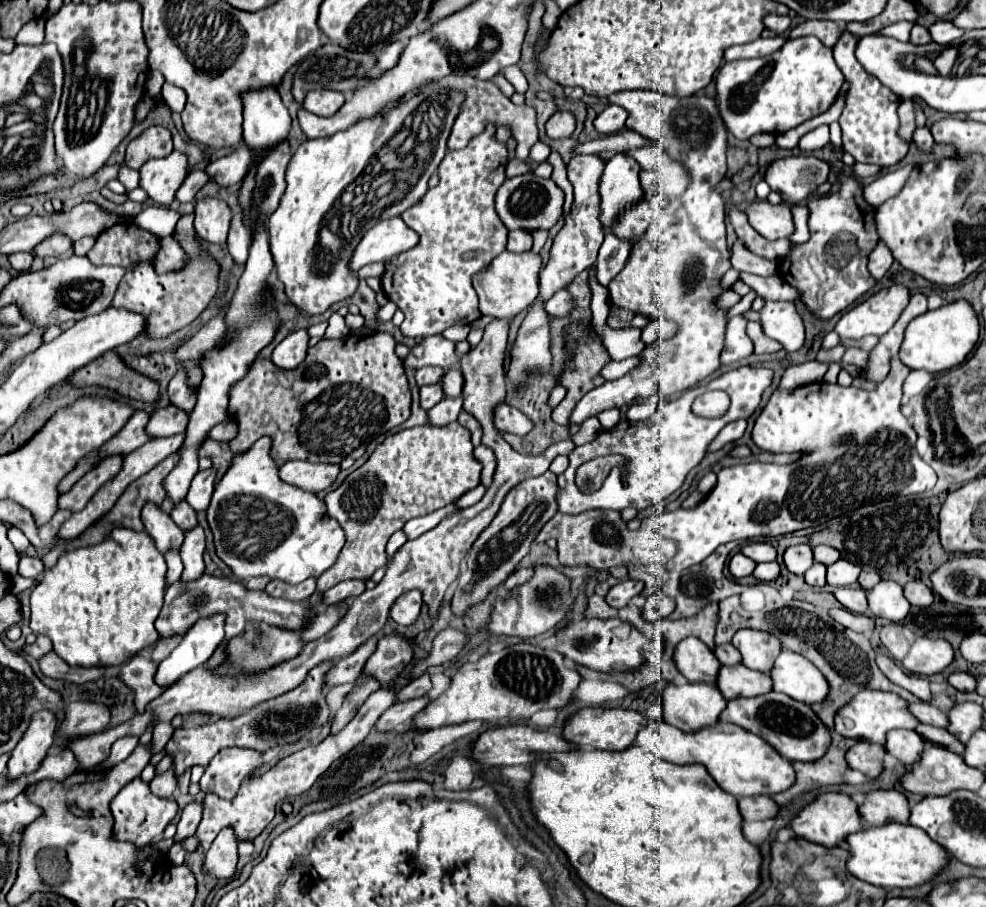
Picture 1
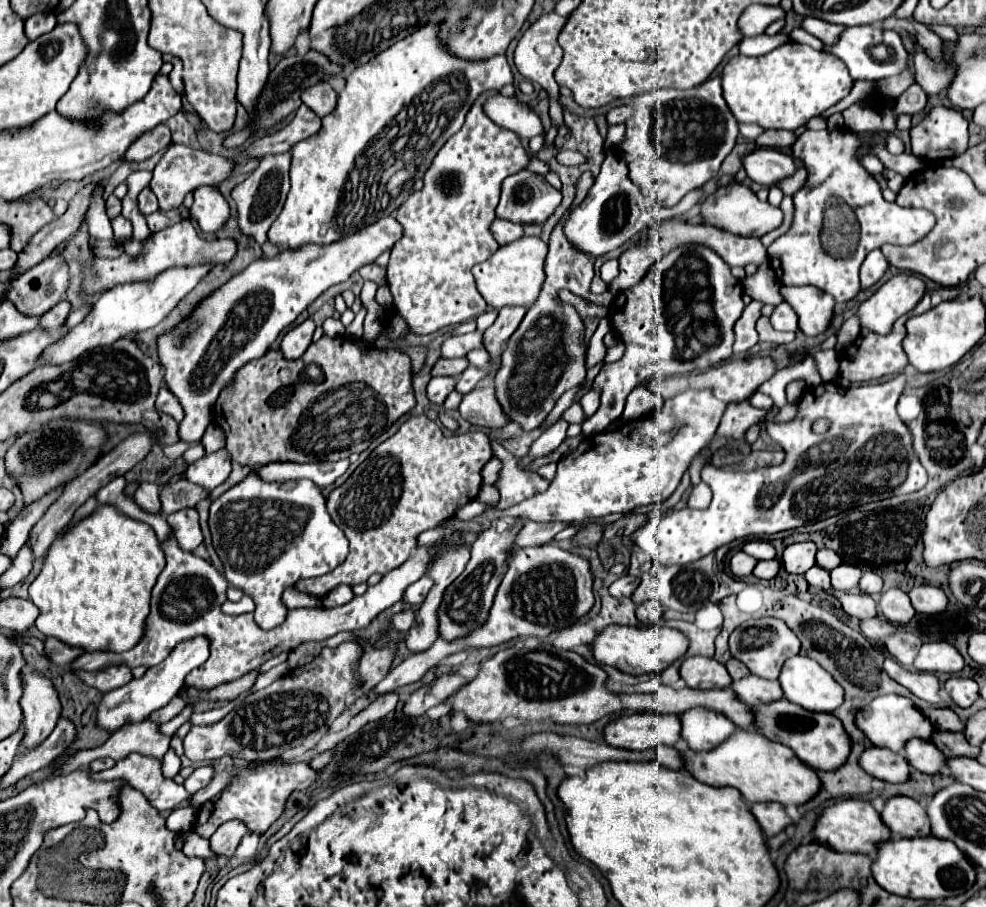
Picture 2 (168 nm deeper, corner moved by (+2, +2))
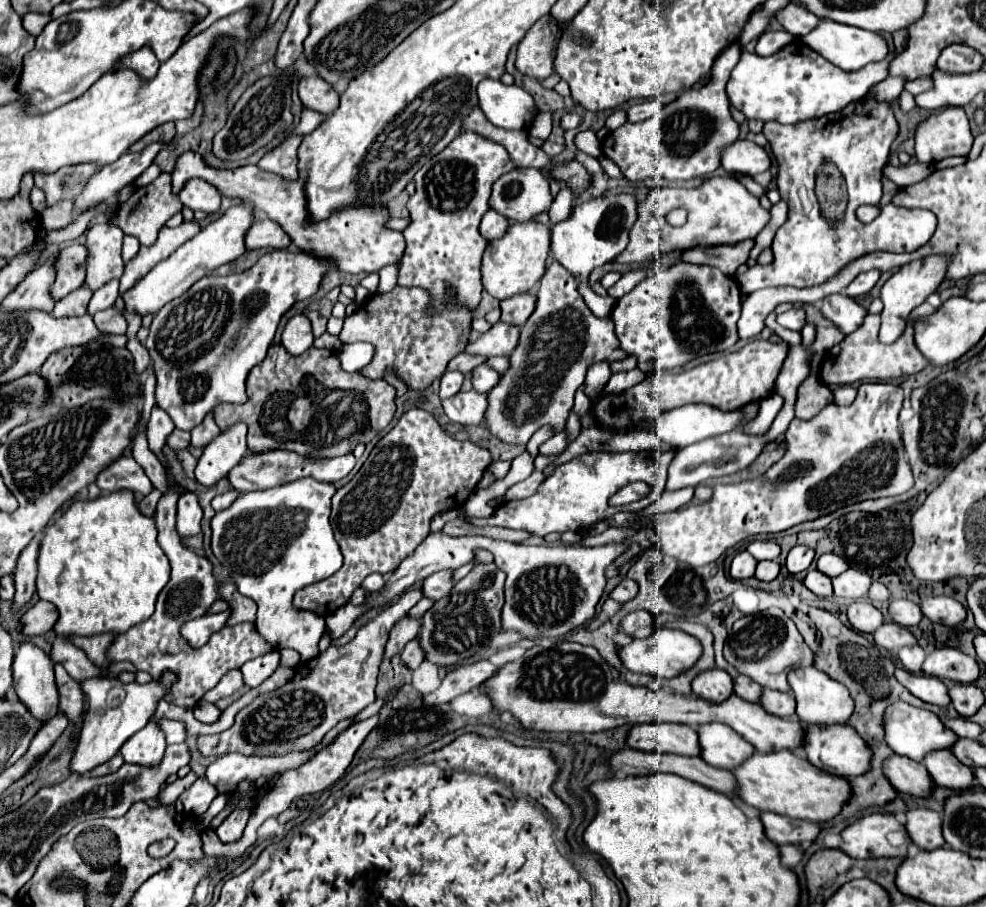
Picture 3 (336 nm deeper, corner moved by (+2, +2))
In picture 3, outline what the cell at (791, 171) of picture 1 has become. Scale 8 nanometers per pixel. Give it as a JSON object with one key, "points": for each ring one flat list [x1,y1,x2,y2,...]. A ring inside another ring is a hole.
{"points":[[737,140,721,154,721,166,727,174,749,174,755,176,759,172,769,170,771,158,769,154,749,140]]}

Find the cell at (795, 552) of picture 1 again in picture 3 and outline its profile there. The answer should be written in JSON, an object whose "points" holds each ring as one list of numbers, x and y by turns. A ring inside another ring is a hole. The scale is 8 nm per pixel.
{"points":[[795,546,795,548,789,550,789,554,787,554,787,564,785,564,785,566,787,566,787,570,789,570,791,574,799,574,799,572,803,572,803,570,807,570,807,568,811,566,813,556,815,556,813,548]]}

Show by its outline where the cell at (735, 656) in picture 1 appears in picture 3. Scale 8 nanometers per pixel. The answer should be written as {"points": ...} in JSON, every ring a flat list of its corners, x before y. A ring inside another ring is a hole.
{"points":[[739,674,739,676,735,678,735,694,739,694,743,700,749,700,749,702,759,702,761,686,757,686,757,682,753,682,749,676]]}

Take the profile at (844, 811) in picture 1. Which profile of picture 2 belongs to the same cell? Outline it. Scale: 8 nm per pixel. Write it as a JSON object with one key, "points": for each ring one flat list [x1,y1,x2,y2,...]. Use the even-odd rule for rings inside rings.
{"points":[[843,800,831,806,829,810,823,812,813,832,819,844,825,844,835,852,853,852,853,854,869,854,869,856,877,854,877,844,881,844,881,840,891,838,891,832,889,828,885,828,881,814,871,806,869,800]]}

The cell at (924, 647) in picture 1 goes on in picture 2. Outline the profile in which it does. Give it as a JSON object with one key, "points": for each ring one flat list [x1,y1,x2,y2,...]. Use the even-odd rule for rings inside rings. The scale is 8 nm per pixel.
{"points":[[929,642,923,644,915,660,915,668,921,672,961,672,965,666,963,656,947,642]]}

